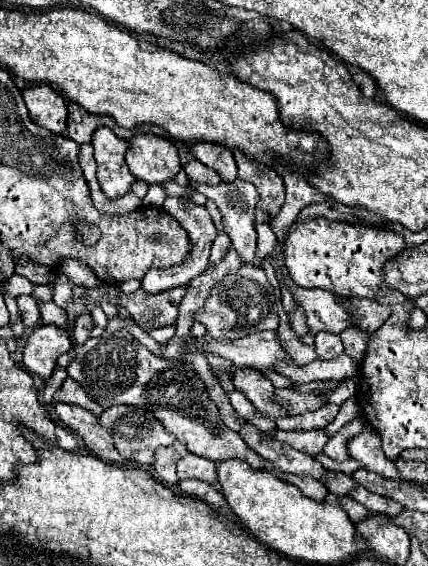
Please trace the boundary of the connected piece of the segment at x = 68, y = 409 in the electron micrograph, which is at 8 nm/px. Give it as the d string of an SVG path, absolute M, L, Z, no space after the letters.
M55 403L55 413L69 429L77 431L83 437L85 445L93 451L95 457L99 457L101 461L107 461L107 463L119 463L119 465L129 463L113 447L113 439L109 439L109 433L101 427L97 415L81 409L81 407L65 405L65 403Z

